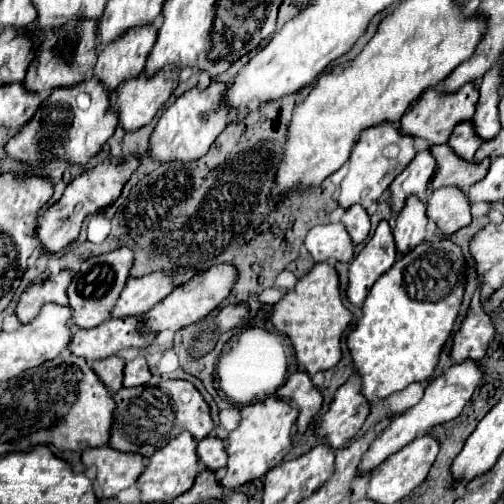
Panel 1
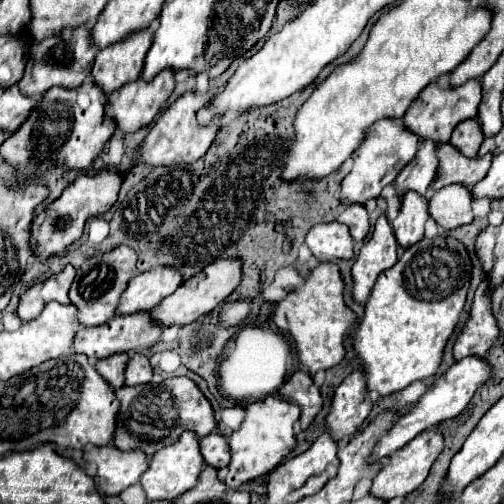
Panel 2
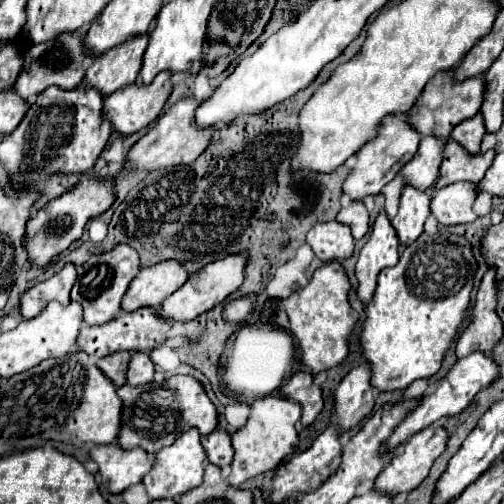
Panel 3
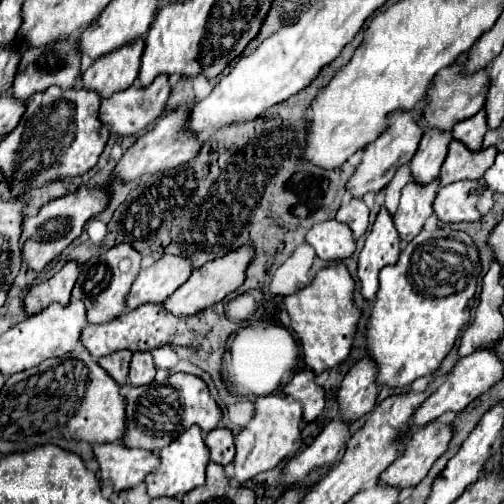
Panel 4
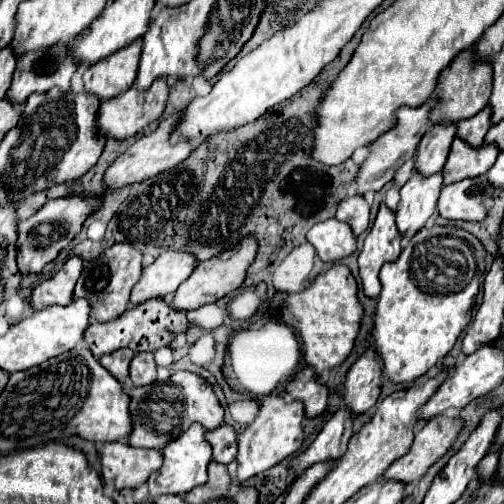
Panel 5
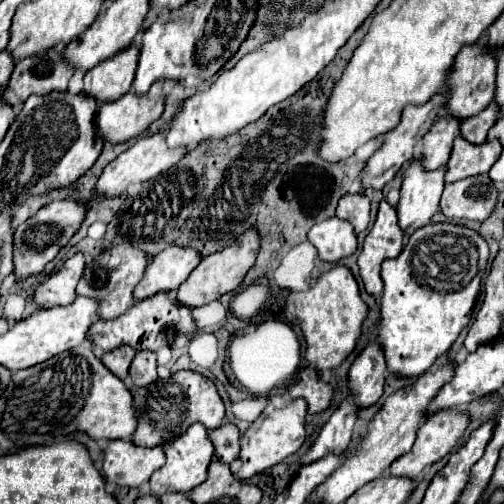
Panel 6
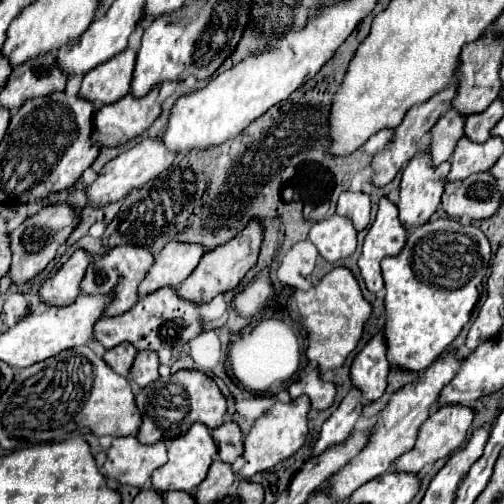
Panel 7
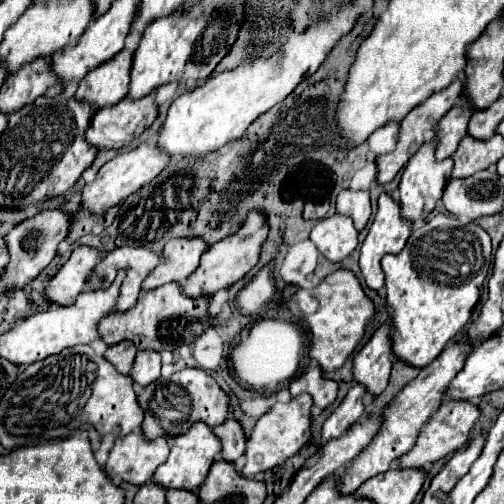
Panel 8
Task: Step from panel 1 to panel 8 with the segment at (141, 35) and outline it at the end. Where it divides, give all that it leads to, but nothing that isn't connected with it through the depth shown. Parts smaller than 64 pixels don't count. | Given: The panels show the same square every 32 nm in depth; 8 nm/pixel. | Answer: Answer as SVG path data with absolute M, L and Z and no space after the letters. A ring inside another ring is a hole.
M124 48L108 62L90 70L82 78L76 98L80 102L92 104L94 110L120 102L128 94L132 56L134 56L134 50Z

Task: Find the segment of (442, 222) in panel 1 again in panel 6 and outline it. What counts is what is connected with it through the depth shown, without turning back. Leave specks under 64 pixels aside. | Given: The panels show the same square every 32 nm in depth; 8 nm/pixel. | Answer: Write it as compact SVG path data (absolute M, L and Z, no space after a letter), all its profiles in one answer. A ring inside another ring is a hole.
M488 174L464 178L444 186L440 198L440 212L446 218L486 220L496 204L496 186L488 180Z

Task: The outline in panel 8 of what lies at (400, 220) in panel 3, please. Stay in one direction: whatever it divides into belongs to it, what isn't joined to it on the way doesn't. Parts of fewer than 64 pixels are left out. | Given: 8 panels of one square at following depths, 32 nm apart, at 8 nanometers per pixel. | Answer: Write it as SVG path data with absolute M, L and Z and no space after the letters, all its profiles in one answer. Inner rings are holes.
M430 140L426 144L422 144L422 148L412 156L412 160L406 164L406 168L402 172L402 180L400 180L400 214L410 224L428 218L428 214L436 208L436 204L442 198L444 186L448 182L448 172L452 172L452 158L438 162L434 158L434 148L436 148L436 140Z

